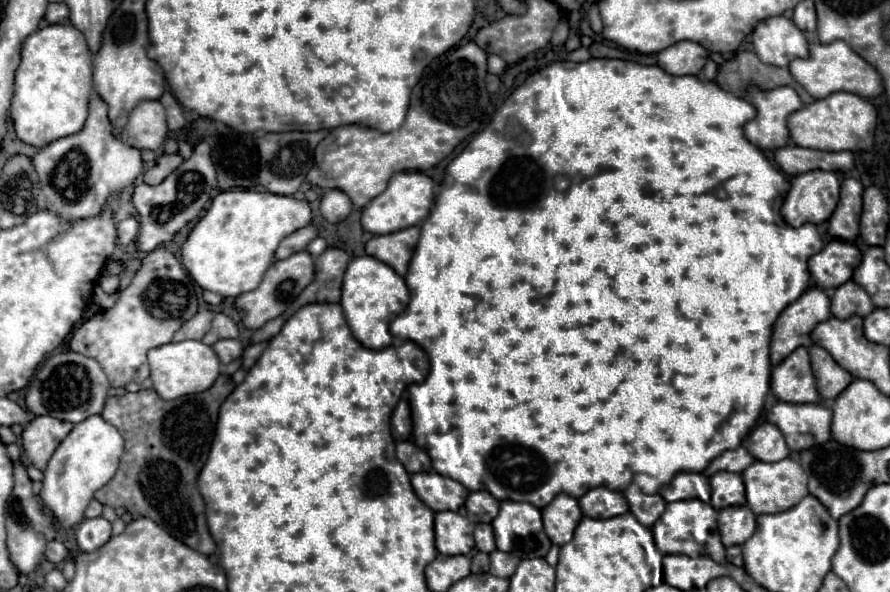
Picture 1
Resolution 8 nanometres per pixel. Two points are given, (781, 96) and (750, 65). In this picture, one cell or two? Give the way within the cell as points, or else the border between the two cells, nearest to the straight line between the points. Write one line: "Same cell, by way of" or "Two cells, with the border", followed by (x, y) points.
Two cells, with the border (747, 97), (745, 86), (749, 86), (750, 83), (761, 87), (763, 90), (789, 85), (796, 90), (803, 105)

